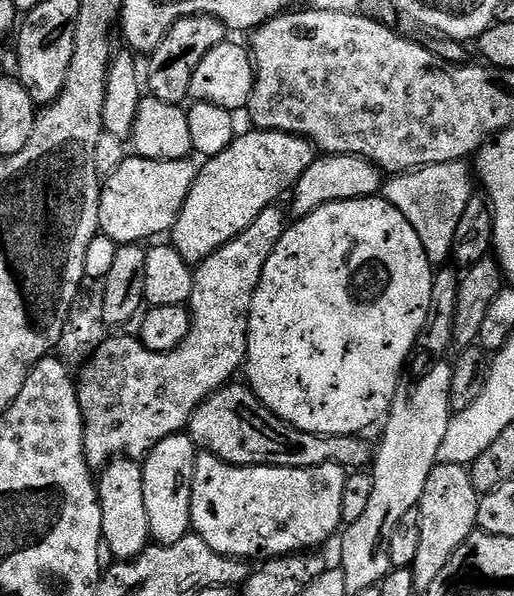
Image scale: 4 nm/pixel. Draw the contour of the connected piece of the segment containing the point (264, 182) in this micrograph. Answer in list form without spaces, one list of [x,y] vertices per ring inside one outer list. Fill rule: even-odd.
[[[249,131],[235,135],[228,150],[209,157],[199,167],[196,182],[192,182],[192,190],[188,190],[188,198],[168,233],[169,243],[192,266],[202,264],[220,246],[248,230],[265,208],[275,207],[282,192],[289,193],[316,158],[314,145],[303,136]]]

